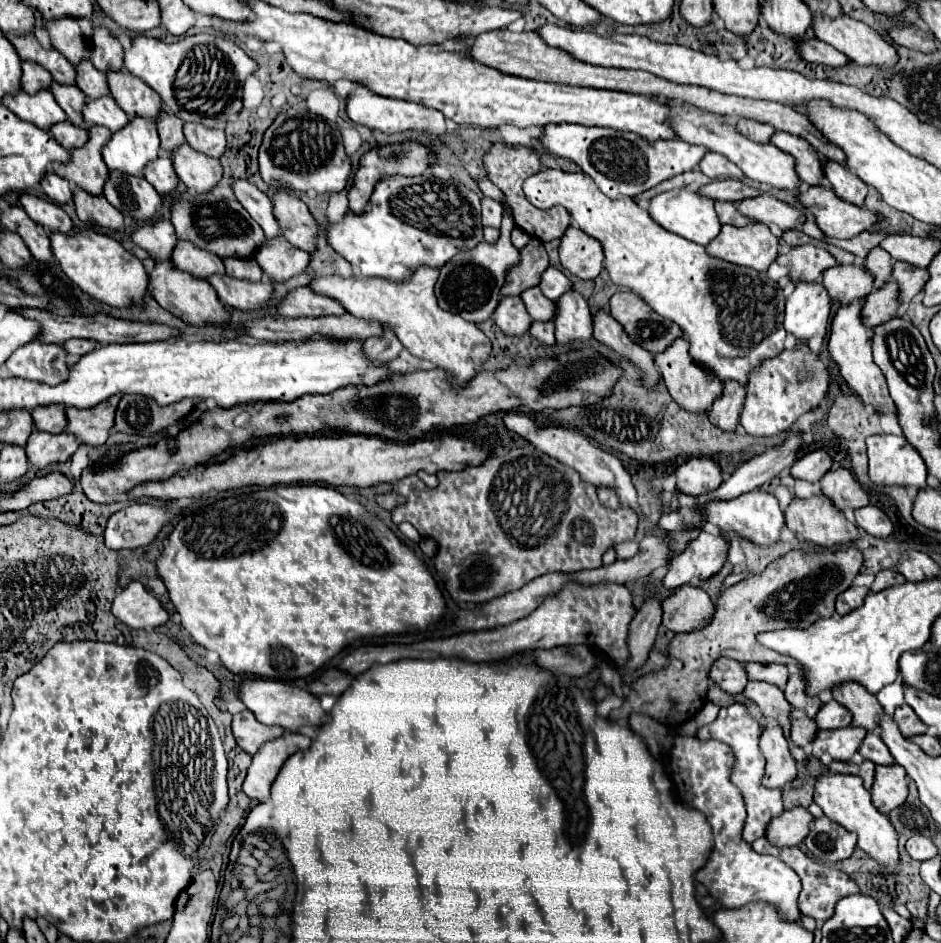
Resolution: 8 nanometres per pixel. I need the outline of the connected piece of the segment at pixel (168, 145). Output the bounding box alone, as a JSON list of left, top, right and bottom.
[157,112,185,154]

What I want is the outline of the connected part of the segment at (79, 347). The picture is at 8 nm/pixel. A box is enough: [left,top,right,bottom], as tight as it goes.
[63,338,97,358]

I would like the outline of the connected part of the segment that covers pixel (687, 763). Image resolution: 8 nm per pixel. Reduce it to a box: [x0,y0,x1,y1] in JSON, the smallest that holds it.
[669,732,801,922]

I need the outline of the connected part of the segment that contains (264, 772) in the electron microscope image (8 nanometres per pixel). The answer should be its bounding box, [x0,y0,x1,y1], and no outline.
[243,734,301,802]

